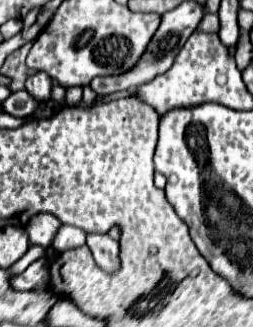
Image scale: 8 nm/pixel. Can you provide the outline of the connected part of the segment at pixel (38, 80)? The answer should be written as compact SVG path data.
M37 71L27 77L25 89L37 99L37 101L47 101L51 95L51 77L43 71Z

